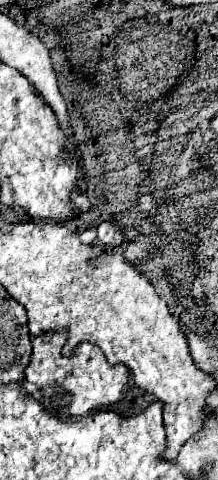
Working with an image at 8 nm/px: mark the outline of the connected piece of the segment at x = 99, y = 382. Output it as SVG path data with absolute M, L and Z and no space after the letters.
M58 330L58 332L46 332L40 338L32 338L34 354L30 366L26 368L26 380L36 384L44 398L68 396L68 416L84 416L94 410L120 402L126 396L128 368L124 364L110 366L102 350L88 342L82 342L74 350L74 356L70 358L62 356L62 346L66 338L64 334L66 334L64 330Z

